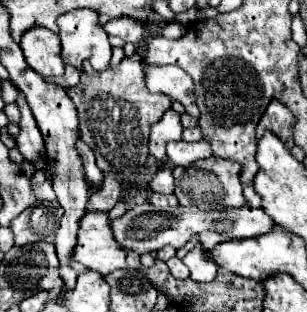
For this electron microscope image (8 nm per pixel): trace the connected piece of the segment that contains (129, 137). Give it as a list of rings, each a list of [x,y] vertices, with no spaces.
[[[138,54],[124,58],[118,66],[106,68],[104,72],[90,72],[88,68],[88,62],[84,62],[80,84],[66,88],[66,94],[78,110],[82,142],[94,150],[96,164],[102,172],[120,174],[124,188],[148,188],[150,174],[136,170],[146,170],[150,126],[160,120],[172,100],[164,94],[152,94],[146,90],[142,58]]]

